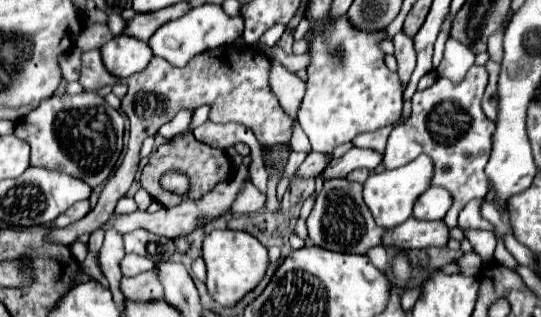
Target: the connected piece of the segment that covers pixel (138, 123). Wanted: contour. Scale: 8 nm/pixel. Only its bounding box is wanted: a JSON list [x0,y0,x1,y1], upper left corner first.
[50,46,294,244]

